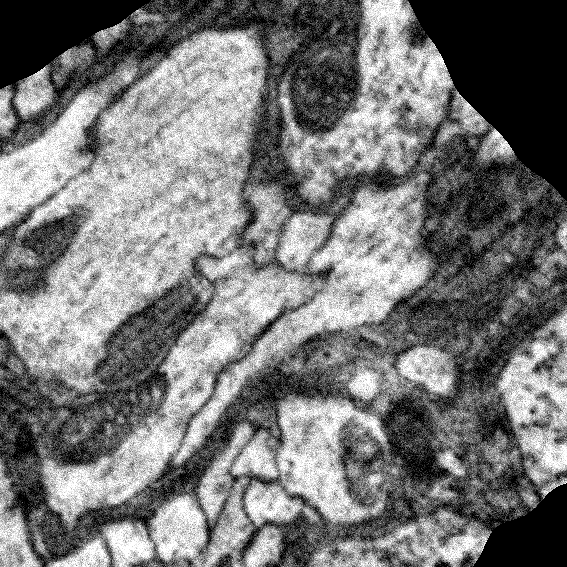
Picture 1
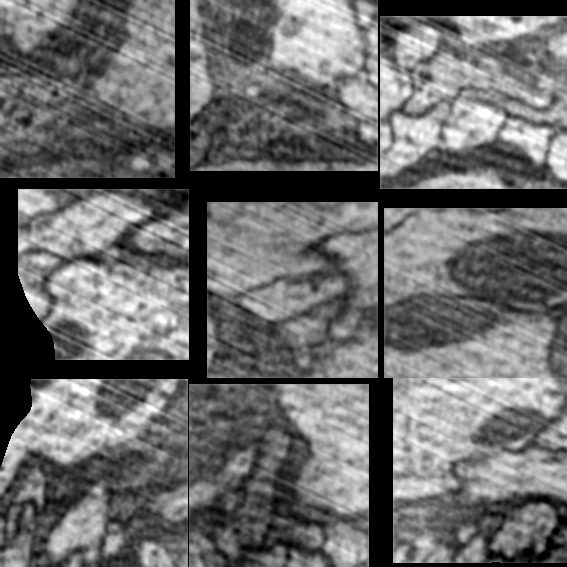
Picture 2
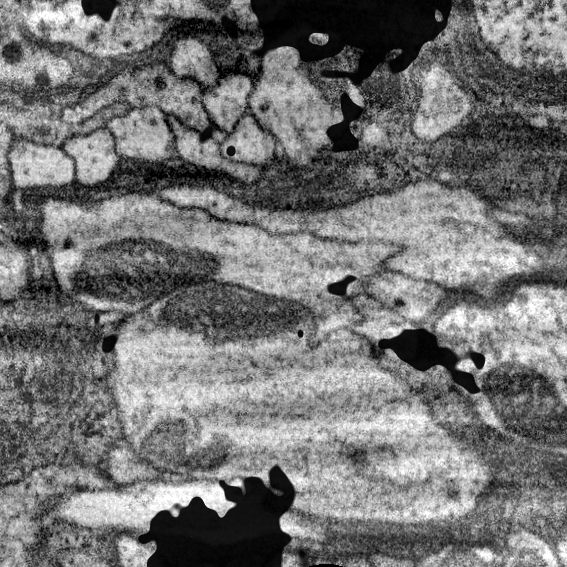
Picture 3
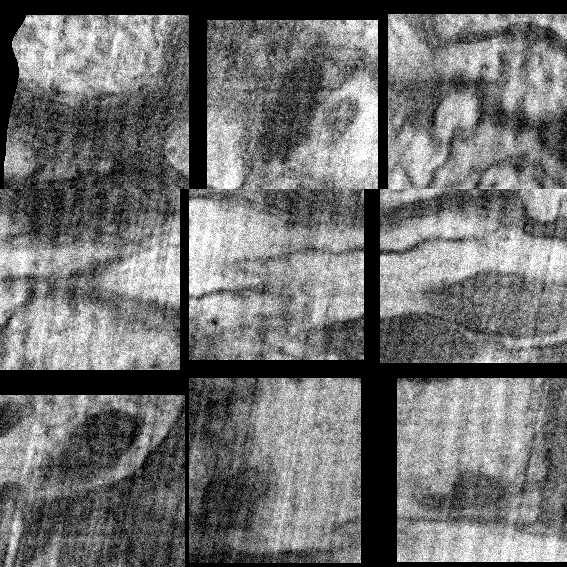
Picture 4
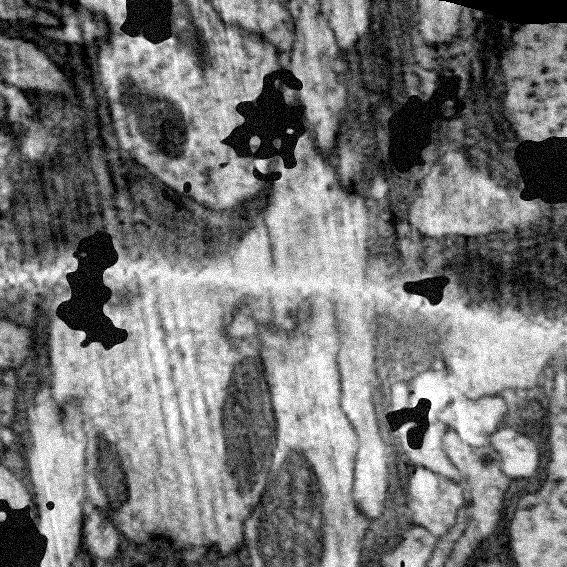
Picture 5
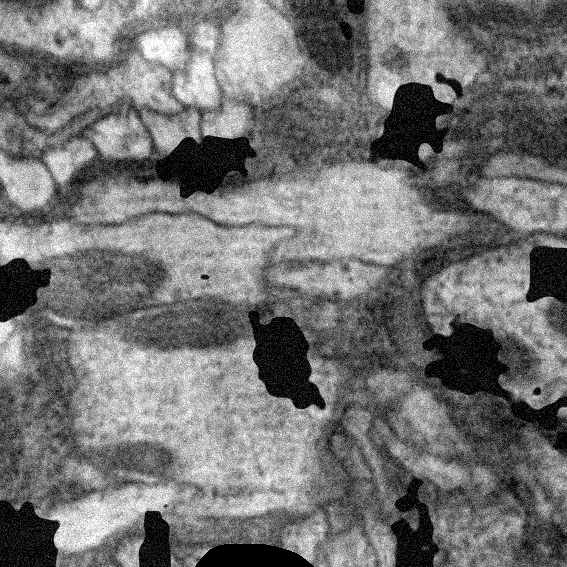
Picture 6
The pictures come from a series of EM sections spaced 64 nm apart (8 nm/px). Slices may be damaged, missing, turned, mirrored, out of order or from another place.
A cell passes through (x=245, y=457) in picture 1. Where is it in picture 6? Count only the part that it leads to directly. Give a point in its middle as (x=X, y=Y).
(x=224, y=126)

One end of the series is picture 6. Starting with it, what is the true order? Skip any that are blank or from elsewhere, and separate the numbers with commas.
6, 2, 5, 4, 3, 1

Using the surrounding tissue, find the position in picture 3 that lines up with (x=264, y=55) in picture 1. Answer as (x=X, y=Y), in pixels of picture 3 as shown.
(x=501, y=464)

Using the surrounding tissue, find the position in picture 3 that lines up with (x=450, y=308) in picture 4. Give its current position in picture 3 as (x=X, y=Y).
(x=179, y=275)

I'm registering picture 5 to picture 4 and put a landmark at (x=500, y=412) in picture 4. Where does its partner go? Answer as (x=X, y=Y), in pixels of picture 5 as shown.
(x=192, y=493)

